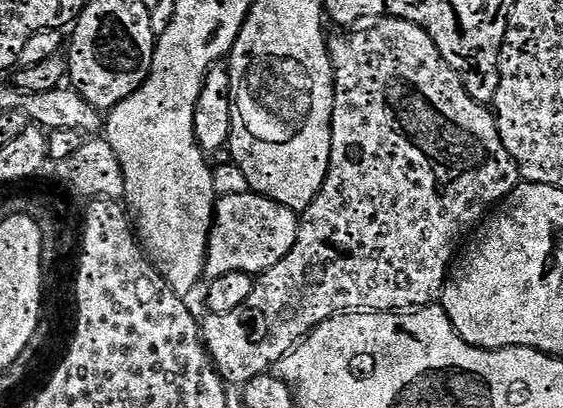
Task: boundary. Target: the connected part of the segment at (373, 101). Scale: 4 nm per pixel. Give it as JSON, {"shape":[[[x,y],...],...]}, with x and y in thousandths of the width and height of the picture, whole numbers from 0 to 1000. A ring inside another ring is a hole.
{"shape":[[[686,39],[647,66],[583,98],[583,135],[590,140],[590,181],[597,211],[597,238],[590,262],[586,407],[572,466],[565,466],[558,495],[551,495],[547,512],[531,532],[529,583],[515,623],[508,623],[501,642],[480,652],[453,679],[451,711],[430,750],[409,760],[409,770],[369,770],[364,772],[366,779],[361,777],[362,846],[368,848],[377,873],[377,892],[389,907],[400,944],[432,946],[451,926],[481,914],[497,885],[522,860],[526,846],[536,841],[567,794],[588,784],[593,775],[641,760],[657,765],[744,760],[773,748],[783,733],[789,689],[796,684],[806,645],[806,620],[812,615],[810,588],[822,591],[869,527],[870,512],[886,502],[890,490],[897,490],[917,463],[917,453],[925,449],[924,409],[913,397],[906,368],[899,368],[892,348],[892,328],[881,306],[879,282],[869,267],[865,275],[845,248],[851,243],[828,213],[826,189],[790,152],[778,113],[771,113],[764,83],[757,83],[750,64],[726,49],[710,49],[703,39]]]}

